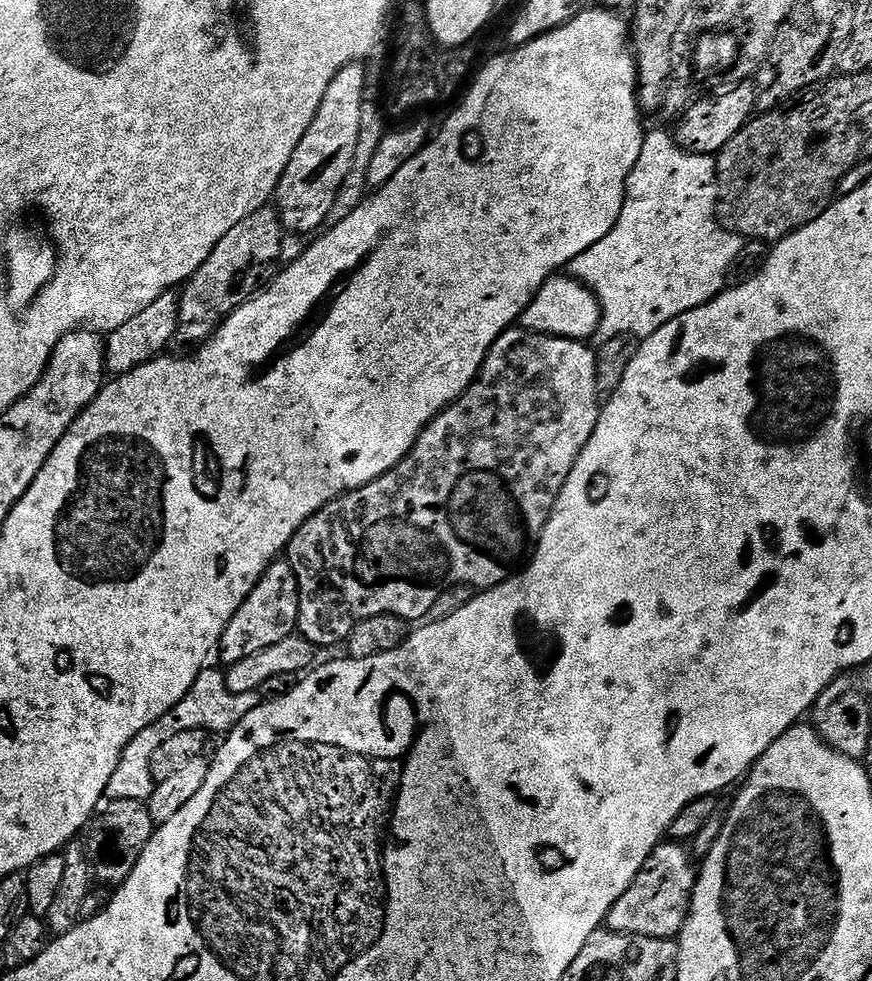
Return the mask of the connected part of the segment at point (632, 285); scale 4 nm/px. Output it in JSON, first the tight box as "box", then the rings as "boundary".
{"box":[566,131,746,341],"boundary":[[[649,131],[645,135],[642,142],[642,154],[638,154],[638,162],[634,162],[634,170],[628,176],[622,214],[618,218],[614,230],[610,230],[610,234],[606,234],[606,238],[602,238],[602,242],[594,242],[594,246],[590,246],[590,250],[578,254],[578,258],[571,260],[566,269],[567,275],[571,276],[573,280],[578,280],[580,283],[585,284],[596,296],[596,301],[600,303],[598,336],[601,341],[609,340],[615,336],[635,336],[637,338],[653,336],[662,326],[666,326],[666,322],[670,322],[690,310],[694,310],[706,302],[715,300],[724,291],[729,283],[728,271],[731,270],[732,263],[739,258],[740,251],[743,250],[746,240],[739,232],[731,232],[731,230],[721,224],[718,215],[719,199],[720,186],[716,183],[716,161],[713,157],[699,156],[693,152],[687,152],[684,148],[679,148],[671,131]]]}

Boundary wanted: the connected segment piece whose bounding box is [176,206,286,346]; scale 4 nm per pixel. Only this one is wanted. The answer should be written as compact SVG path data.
M272 206L254 210L238 222L214 246L213 252L199 267L198 272L183 285L184 292L179 293L176 340L179 343L192 344L191 346L203 344L215 334L217 325L229 314L261 291L269 277L277 271L276 263L280 260L284 236L286 237L286 229L280 222L280 213Z

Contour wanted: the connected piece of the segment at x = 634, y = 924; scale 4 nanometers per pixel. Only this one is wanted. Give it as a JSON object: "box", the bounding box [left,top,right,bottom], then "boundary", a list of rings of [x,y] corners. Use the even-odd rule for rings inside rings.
{"box":[606,842,697,940],"boundary":[[[661,842],[646,858],[638,878],[630,890],[614,902],[606,921],[609,932],[627,932],[630,936],[649,936],[670,940],[679,937],[692,906],[692,892],[696,889],[697,865],[683,843]],[[692,863],[694,863],[692,865]]]}

